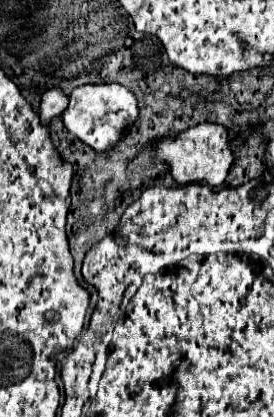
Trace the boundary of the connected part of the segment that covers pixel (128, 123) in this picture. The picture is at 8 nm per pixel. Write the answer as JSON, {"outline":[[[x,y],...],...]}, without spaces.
{"outline":[[[86,84],[76,88],[70,94],[70,104],[62,116],[64,126],[84,144],[88,144],[96,154],[104,154],[106,150],[112,150],[118,146],[118,142],[124,138],[124,132],[132,128],[132,124],[138,120],[140,108],[136,96],[120,84]]]}

